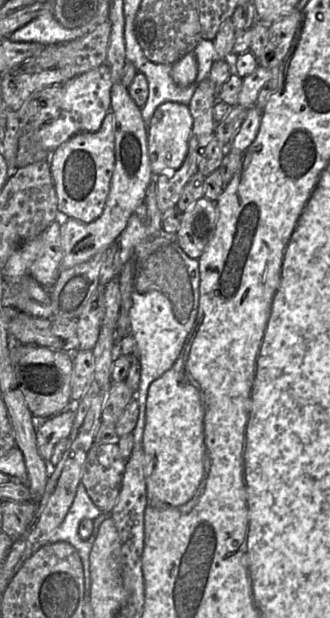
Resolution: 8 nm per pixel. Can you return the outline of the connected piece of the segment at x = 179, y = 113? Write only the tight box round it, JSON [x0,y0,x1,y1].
[147,102,193,176]

